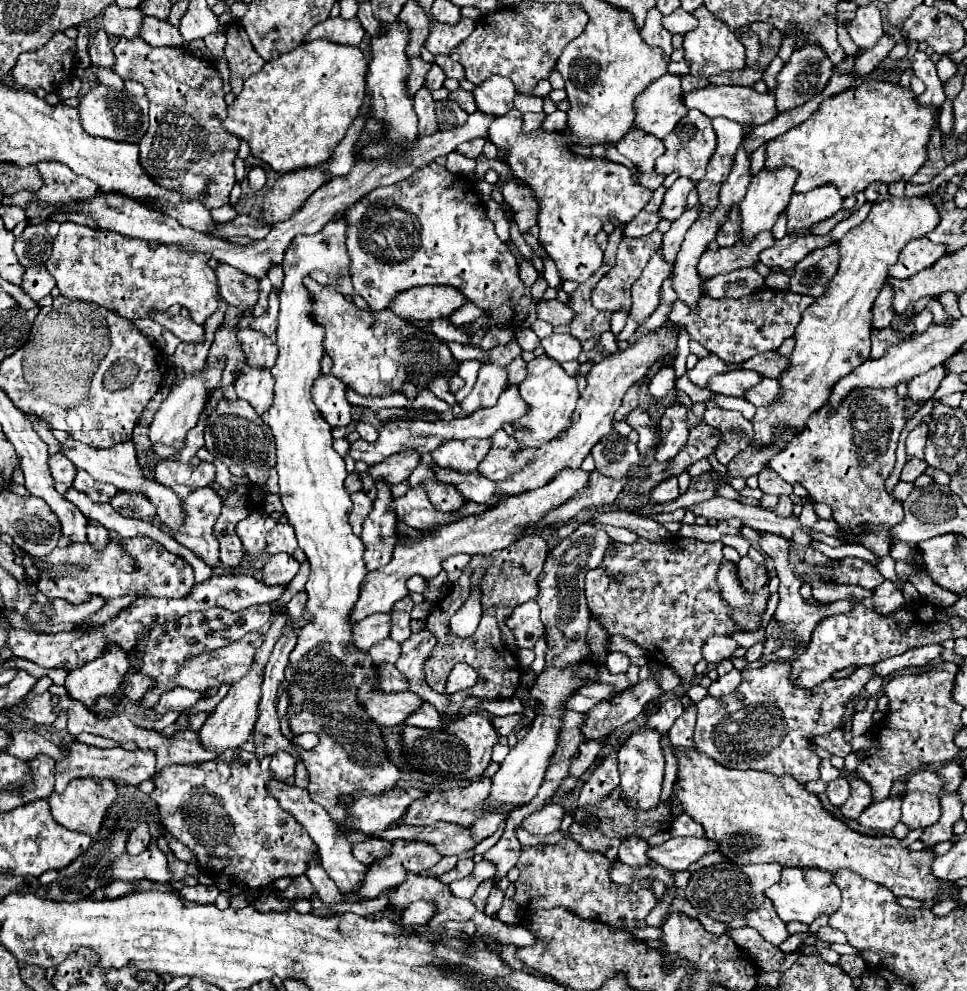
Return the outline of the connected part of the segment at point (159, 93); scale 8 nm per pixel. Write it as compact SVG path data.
M119 38L117 46L113 48L113 54L113 72L119 74L123 80L131 78L143 84L147 90L147 98L151 102L149 128L139 142L139 160L145 172L153 176L153 182L161 184L163 188L169 188L171 192L181 192L191 200L201 198L201 202L209 210L229 204L229 194L235 184L233 160L239 150L239 140L221 126L221 120L227 112L227 104L225 92L221 88L221 74L217 72L217 68L209 60L189 56L189 52L177 52L177 48L153 48L145 44L141 38Z

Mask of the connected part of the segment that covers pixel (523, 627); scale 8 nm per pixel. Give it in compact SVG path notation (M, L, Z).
M529 600L525 604L519 604L509 620L507 626L515 634L515 642L519 648L533 648L541 634L545 634L545 628L539 618L539 606L535 600Z

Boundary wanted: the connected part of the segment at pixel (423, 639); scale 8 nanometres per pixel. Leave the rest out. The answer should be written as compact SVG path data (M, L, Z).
M427 630L411 634L409 640L401 644L401 656L395 662L395 668L405 676L405 680L409 680L409 692L431 702L440 715L445 716L449 700L427 686L425 672L423 672L425 660L429 658L433 646L435 646L435 638Z

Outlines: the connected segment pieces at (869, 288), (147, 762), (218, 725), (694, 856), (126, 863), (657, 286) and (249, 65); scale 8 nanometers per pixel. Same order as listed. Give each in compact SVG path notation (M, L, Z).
M889 196L889 198L881 198L873 204L867 220L855 228L851 228L839 242L839 268L837 274L833 276L833 280L829 282L829 288L825 290L825 296L819 296L807 310L805 316L801 316L801 324L797 326L797 332L793 334L795 338L795 348L789 356L789 368L785 372L781 372L781 376L777 378L781 384L781 400L777 400L777 404L767 404L757 408L751 424L755 430L755 436L751 440L753 448L765 448L765 444L773 444L773 434L777 428L791 429L797 434L801 430L805 430L807 418L819 410L826 401L829 400L829 388L833 388L833 384L837 380L841 380L841 376L853 372L853 368L857 368L861 362L865 362L869 358L871 352L871 308L873 308L873 300L877 298L877 294L881 292L885 280L887 280L887 270L897 262L899 252L903 250L903 246L911 240L911 238L919 238L925 236L927 232L931 232L935 226L939 224L939 214L933 202L929 202L927 198L919 196L919 198L897 198L897 196Z
M73 740L71 744L63 746L67 756L65 760L59 760L55 762L55 790L61 793L61 790L67 786L69 780L77 778L77 776L95 776L95 778L109 778L113 782L119 782L119 784L129 784L129 786L135 786L143 780L149 780L153 774L155 774L155 766L157 766L157 758L155 758L155 752L153 750L133 750L133 752L127 752L123 750L121 746L117 748L97 748L97 746L87 746L87 744L81 744L77 740Z
M287 608L281 610L273 620L271 620L271 628L265 636L265 642L259 646L257 650L257 656L253 658L253 668L249 670L247 676L243 676L237 684L233 684L229 688L229 694L217 704L215 712L207 718L207 722L203 724L203 728L197 732L203 746L209 748L209 750L215 750L217 754L225 752L227 748L239 748L243 742L249 740L251 732L253 732L253 726L257 722L257 704L261 700L261 684L263 684L263 672L265 672L265 664L269 662L269 656L273 652L273 646L275 642L281 638L281 634L285 634L285 626L289 622L289 612Z
M669 838L659 846L651 846L647 850L649 860L657 862L667 870L687 870L689 864L699 860L703 854L713 852L717 842L707 838Z
M157 838L149 842L149 848L139 856L123 854L117 858L117 864L105 872L109 880L151 880L151 882L171 882L173 874L169 872L167 856L157 848Z
M657 250L651 256L649 264L645 266L637 284L633 284L633 310L629 316L635 318L637 324L649 318L659 306L661 284L671 276L671 272L673 272L673 264L661 260L661 250Z
M231 22L225 36L227 36L225 58L227 58L229 70L231 70L229 80L233 86L233 94L239 94L243 80L249 78L251 74L255 74L265 64L265 60L255 52L245 30L241 28L241 22Z

